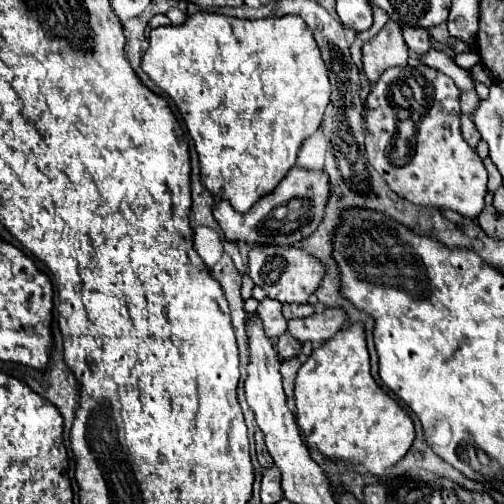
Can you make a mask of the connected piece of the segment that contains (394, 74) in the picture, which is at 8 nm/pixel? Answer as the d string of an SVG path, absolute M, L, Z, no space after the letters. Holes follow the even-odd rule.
M405 66L405 68L397 68L397 70L387 70L377 84L373 84L371 88L371 94L367 98L367 110L365 110L365 124L367 124L367 136L365 136L365 146L367 146L367 158L369 162L375 166L375 170L385 178L385 182L389 184L389 188L393 192L397 192L401 198L413 202L413 204L419 204L419 206L433 206L433 208L447 208L447 210L455 210L459 212L463 218L469 218L469 220L475 220L483 206L485 206L485 194L487 194L487 170L481 162L481 158L477 156L477 152L463 140L461 136L461 128L459 128L459 116L461 116L461 108L459 108L459 88L455 86L455 82L451 78L447 78L445 74L441 74L439 70L433 70L429 66ZM403 120L409 120L411 122L411 130L409 134L399 134L399 122Z

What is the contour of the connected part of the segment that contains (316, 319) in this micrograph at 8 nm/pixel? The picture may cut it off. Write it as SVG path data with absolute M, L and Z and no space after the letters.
M319 308L315 314L289 322L289 332L299 342L323 344L333 334L337 334L347 322L347 314L343 308Z

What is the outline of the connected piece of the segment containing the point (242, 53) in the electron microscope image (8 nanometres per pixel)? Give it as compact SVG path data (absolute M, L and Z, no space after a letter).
M195 12L189 16L189 20L181 26L165 26L165 28L155 28L151 30L149 36L149 48L143 54L143 62L141 62L143 72L161 88L165 90L177 104L187 132L195 142L195 150L199 154L199 168L201 168L201 182L203 186L213 192L213 196L217 198L225 198L231 202L231 206L237 212L247 212L255 202L259 202L261 196L271 194L279 182L283 180L283 176L295 166L297 162L297 152L303 144L305 138L309 138L323 120L323 112L329 104L329 96L331 96L331 82L329 82L329 74L325 68L325 62L321 58L321 50L311 34L311 28L305 24L303 18L299 16L281 16L281 18L261 18L261 20L241 20L241 18L231 18L231 16L223 16L223 14L211 14L211 12Z

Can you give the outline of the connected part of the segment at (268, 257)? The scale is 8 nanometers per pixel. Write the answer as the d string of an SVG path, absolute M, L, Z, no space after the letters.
M259 246L249 252L249 274L253 282L267 290L269 298L275 298L279 302L307 302L307 298L319 288L325 266L319 258L313 254L307 254L305 250L297 246L281 248L281 246Z

